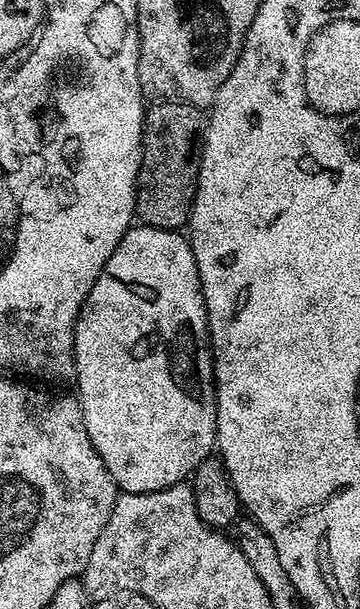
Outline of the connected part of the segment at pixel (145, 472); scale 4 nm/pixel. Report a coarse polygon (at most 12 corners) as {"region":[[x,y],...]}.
{"region":[[133,225],[76,315],[75,394],[124,493],[216,447],[191,242]]}

